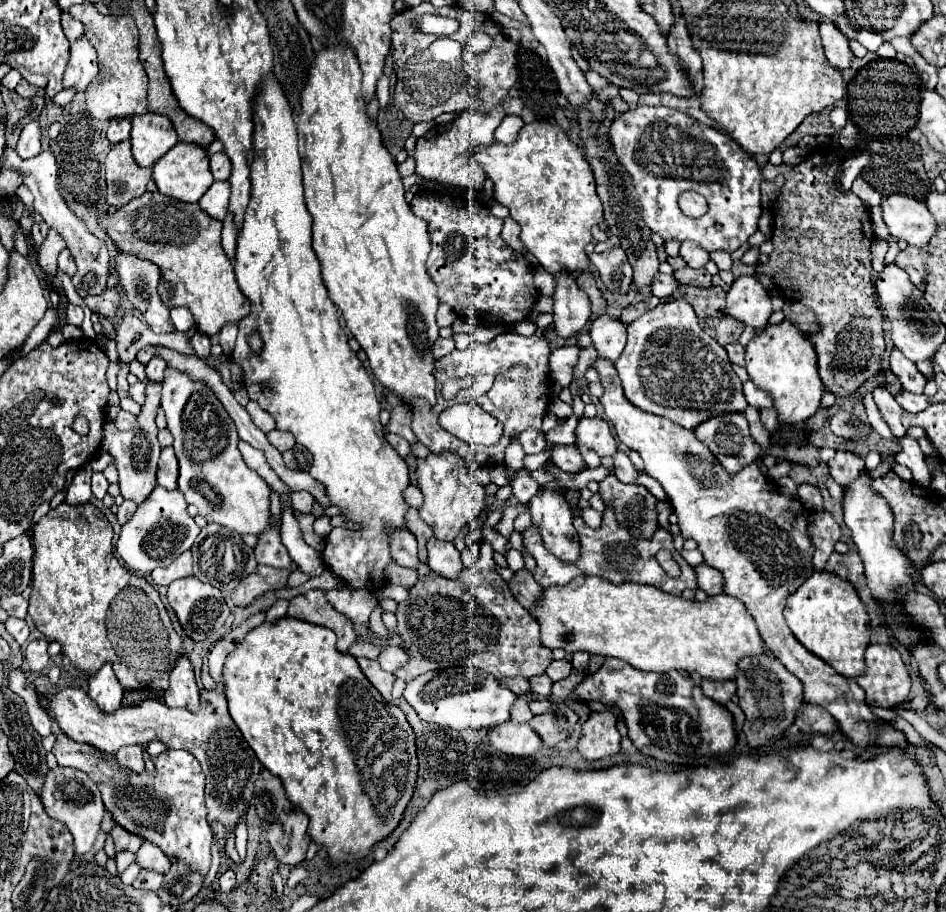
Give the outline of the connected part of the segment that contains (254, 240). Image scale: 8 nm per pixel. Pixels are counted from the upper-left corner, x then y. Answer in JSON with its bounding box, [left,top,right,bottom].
[232,78,410,590]

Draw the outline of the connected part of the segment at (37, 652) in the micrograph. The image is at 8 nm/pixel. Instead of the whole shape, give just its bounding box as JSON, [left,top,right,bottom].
[26,638,50,672]

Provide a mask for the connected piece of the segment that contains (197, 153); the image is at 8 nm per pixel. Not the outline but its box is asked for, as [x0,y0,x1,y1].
[152,142,214,202]

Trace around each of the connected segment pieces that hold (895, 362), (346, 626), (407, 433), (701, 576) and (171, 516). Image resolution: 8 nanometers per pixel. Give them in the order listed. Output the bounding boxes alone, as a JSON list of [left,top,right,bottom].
[[890,348,926,394],[288,590,356,652],[386,404,418,442],[696,564,724,596],[116,486,200,574]]

